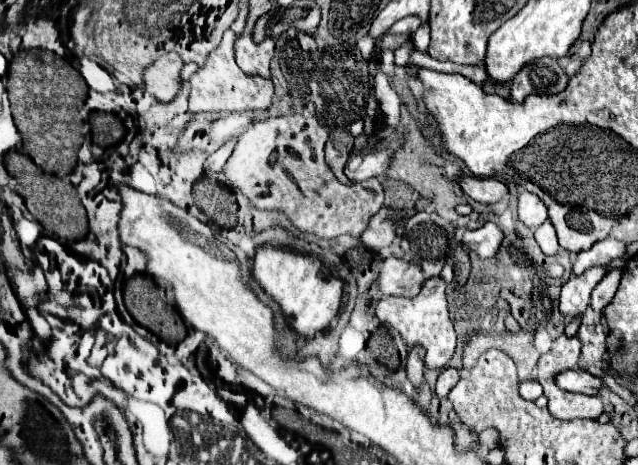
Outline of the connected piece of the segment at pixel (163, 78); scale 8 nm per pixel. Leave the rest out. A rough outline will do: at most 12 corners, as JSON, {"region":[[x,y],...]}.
{"region":[[165,54],[143,72],[143,90],[171,102],[183,62]]}

